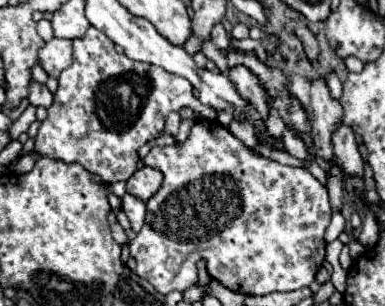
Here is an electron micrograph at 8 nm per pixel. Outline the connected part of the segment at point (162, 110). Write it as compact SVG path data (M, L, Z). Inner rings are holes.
M94 26L82 38L74 38L72 46L74 62L58 78L54 102L40 124L34 148L50 158L78 162L88 172L98 174L106 184L126 180L134 174L140 162L140 148L162 134L164 120L170 112L192 106L201 118L210 121L221 113L196 100L192 96L194 88L186 78L118 54L114 42Z

